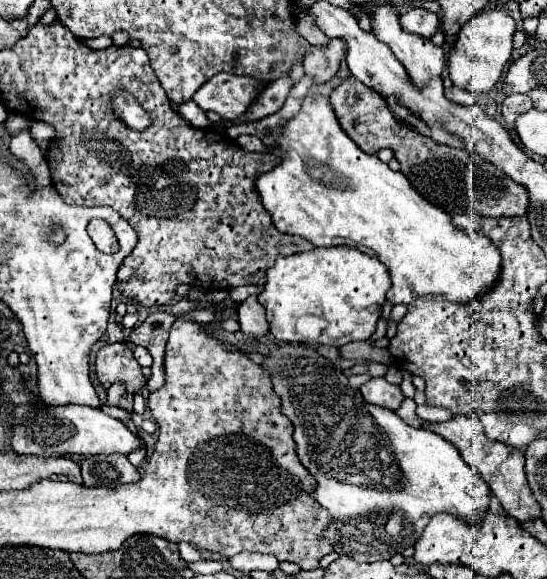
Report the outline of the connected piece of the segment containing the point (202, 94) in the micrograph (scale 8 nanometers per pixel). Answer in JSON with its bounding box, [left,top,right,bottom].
[193,73,263,121]

